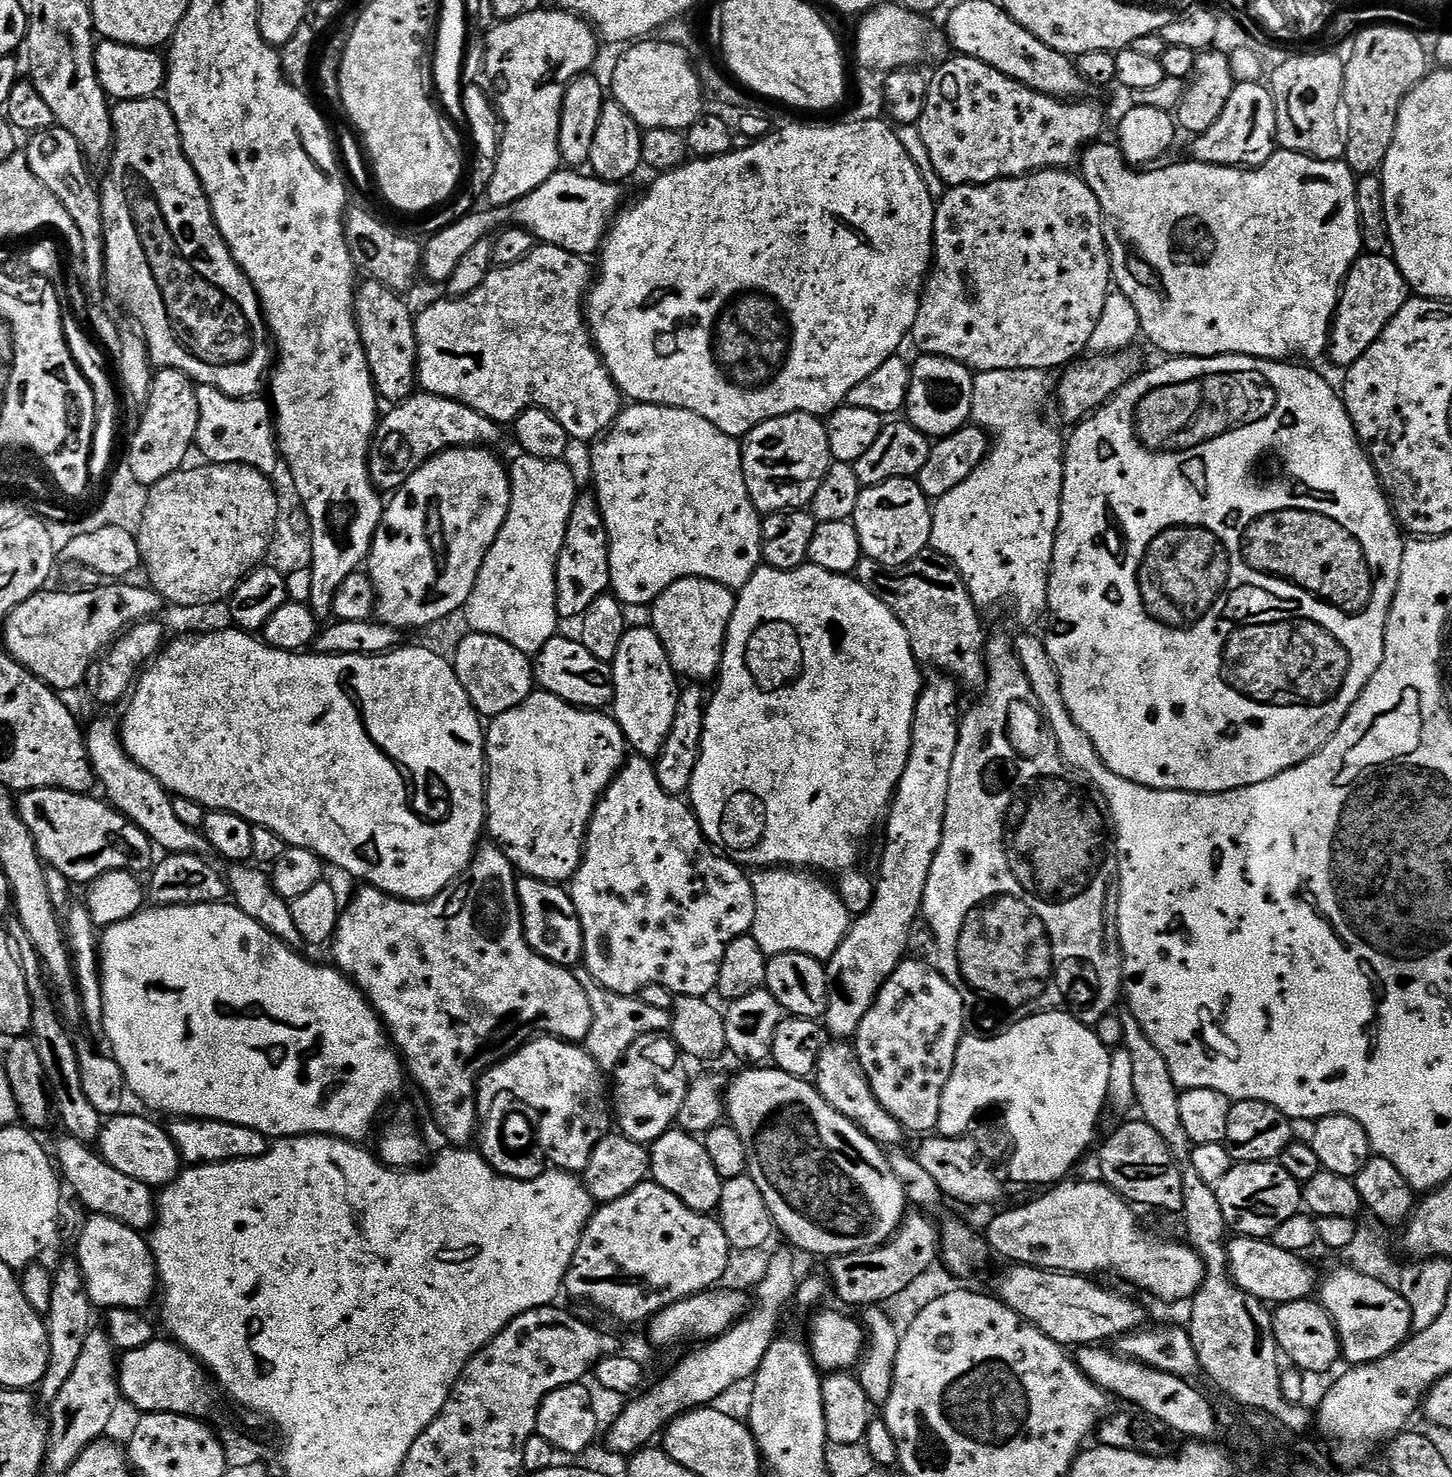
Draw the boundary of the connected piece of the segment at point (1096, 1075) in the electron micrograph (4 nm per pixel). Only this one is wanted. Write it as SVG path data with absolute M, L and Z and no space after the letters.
M1040 1012L1037 1016L1027 1016L994 1036L965 1035L956 1051L954 1070L940 1099L939 1135L965 1135L979 1112L1001 1104L1004 1107L1004 1120L1008 1123L1008 1136L1012 1139L1009 1178L1021 1180L1024 1184L1055 1185L1071 1173L1068 1171L1079 1162L1080 1155L1091 1146L1096 1136L1100 1111L1104 1104L1106 1108L1109 1103L1111 1061L1112 1052L1100 1041L1095 1027L1071 1012Z

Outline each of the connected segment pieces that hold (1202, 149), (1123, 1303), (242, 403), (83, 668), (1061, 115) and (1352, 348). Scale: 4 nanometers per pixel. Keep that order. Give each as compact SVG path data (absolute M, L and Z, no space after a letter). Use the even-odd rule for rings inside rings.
M1260 82L1237 83L1218 122L1214 122L1210 130L1199 133L1193 140L1196 141L1192 144L1190 156L1201 164L1217 164L1227 168L1261 168L1278 151L1276 103L1271 87Z
M1018 1264L1015 1266L1008 1266L1004 1273L1000 1276L1000 1281L996 1284L996 1289L994 1289L995 1295L1006 1305L1010 1310L1014 1310L1020 1315L1023 1320L1030 1322L1038 1330L1042 1330L1042 1334L1046 1334L1054 1343L1061 1346L1069 1346L1068 1344L1076 1344L1075 1346L1096 1346L1101 1342L1108 1342L1104 1340L1115 1341L1121 1336L1128 1335L1129 1332L1139 1332L1149 1323L1148 1316L1144 1313L1144 1308L1140 1304L1135 1304L1132 1300L1127 1300L1124 1296L1119 1296L1116 1292L1107 1292L1100 1284L1095 1284L1097 1281L1095 1279L1089 1278L1087 1276L1078 1276L1075 1274L1069 1274L1066 1272L1049 1272L1046 1268L1028 1268L1025 1264Z
M199 385L196 389L200 421L195 447L210 464L245 464L270 474L282 464L280 445L276 438L274 412L264 398L241 398L222 394L214 386Z
M104 582L99 587L75 590L76 592L48 592L49 590L35 592L3 620L3 651L19 662L31 676L38 677L43 684L57 693L65 694L64 692L78 687L79 684L81 687L87 681L88 672L101 653L111 648L113 642L128 629L155 617L156 611L162 607L160 595L151 586L145 586L143 583L142 585L124 583L128 582Z
M959 54L953 55L953 57L953 60L946 61L945 64L942 65L936 73L931 73L928 82L928 93L926 94L926 110L922 110L922 118L920 119L920 123L918 125L920 133L922 134L922 142L926 142L926 151L928 151L930 154L930 162L934 162L934 170L938 170L938 174L940 175L941 180L944 181L945 185L957 188L958 186L962 186L963 184L989 184L990 182L994 182L995 180L1005 180L1006 178L1010 178L1011 176L1025 176L1027 172L1040 172L1041 170L1043 170L1043 168L1062 168L1068 170L1071 169L1073 165L1077 163L1077 161L1079 161L1081 152L1083 152L1089 144L1101 139L1100 131L1102 131L1104 128L1104 112L1102 109L1099 108L1098 105L1080 104L1084 102L1073 102L1071 99L1068 98L1047 96L1046 94L1042 94L1038 90L1027 88L1022 82L1018 82L1014 78L1010 78L1006 74L1002 74L998 70L994 70L990 66L986 66L986 62L978 62L978 58L970 58L969 56L962 56Z
M1362 254L1352 263L1344 279L1344 287L1340 290L1340 305L1332 317L1332 335L1327 355L1332 356L1334 363L1341 364L1341 369L1348 369L1351 364L1358 362L1358 358L1362 358L1362 354L1366 354L1366 350L1370 350L1372 343L1409 298L1408 283L1404 281L1400 267L1391 255Z

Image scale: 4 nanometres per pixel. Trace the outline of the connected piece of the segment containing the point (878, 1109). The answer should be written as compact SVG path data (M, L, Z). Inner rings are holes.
M825 1043L816 1063L814 1083L822 1098L826 1098L826 1102L834 1106L838 1114L850 1118L850 1122L854 1122L854 1126L858 1126L858 1130L865 1132L875 1144L889 1149L905 1143L905 1128L898 1122L898 1118L888 1115L886 1106L882 1106L882 1102L878 1102L862 1066L856 1060L856 1050L851 1043Z

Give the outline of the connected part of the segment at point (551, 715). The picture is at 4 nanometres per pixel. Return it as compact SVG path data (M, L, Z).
M543 690L533 691L532 695L526 698L526 702L514 706L514 710L506 710L506 714L491 717L484 738L486 799L488 801L486 832L489 837L492 835L496 839L493 841L499 847L504 849L504 855L508 857L508 861L511 862L517 873L533 876L536 880L546 880L549 884L571 881L572 876L578 870L581 858L584 856L588 824L592 821L592 811L595 810L596 803L600 801L600 797L612 785L612 780L616 777L617 772L624 767L626 763L624 752L626 753L626 741L622 730L607 711L578 708L576 705L567 704L562 698L551 696L549 692Z

